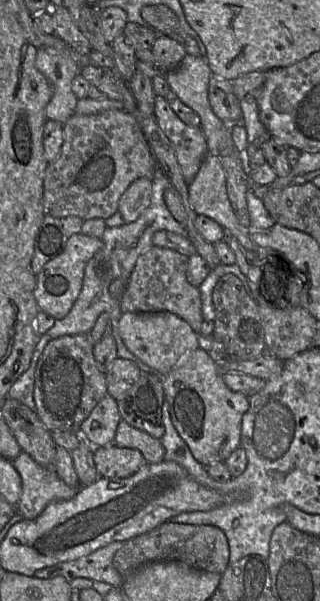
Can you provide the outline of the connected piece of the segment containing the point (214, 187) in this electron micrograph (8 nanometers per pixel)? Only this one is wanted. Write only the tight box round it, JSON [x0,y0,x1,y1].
[188,154,259,251]

